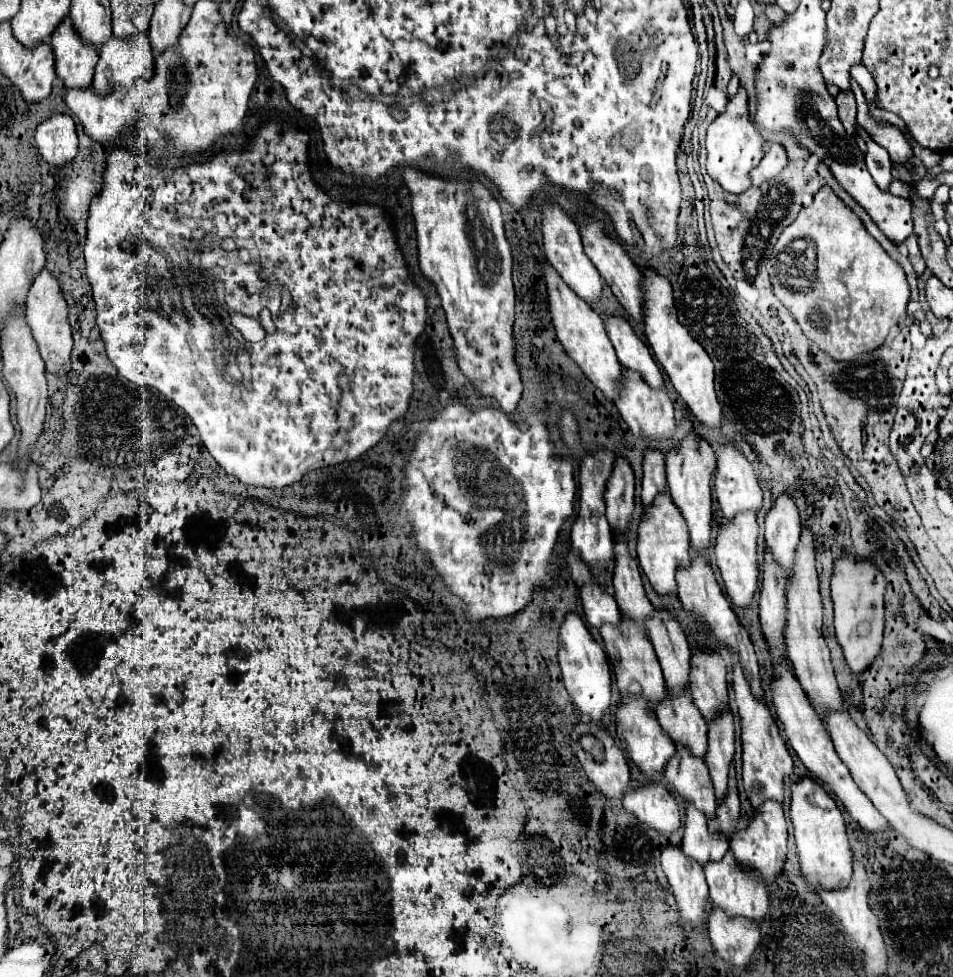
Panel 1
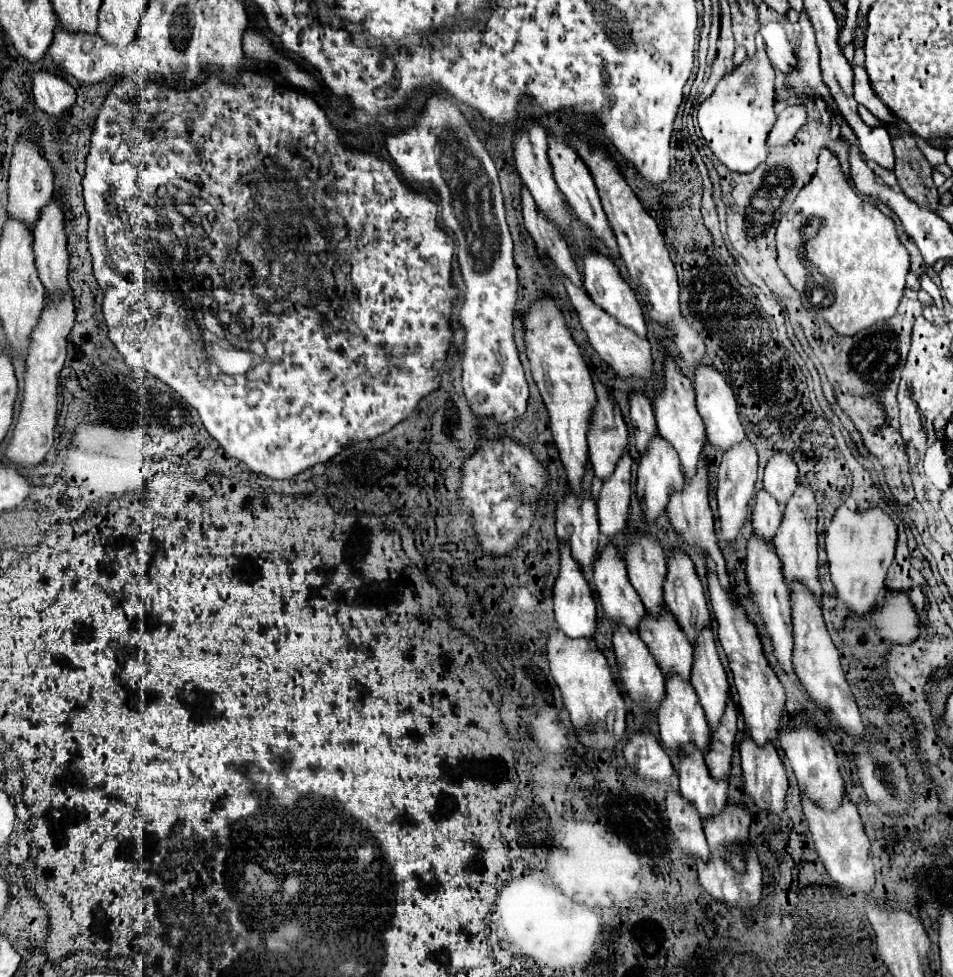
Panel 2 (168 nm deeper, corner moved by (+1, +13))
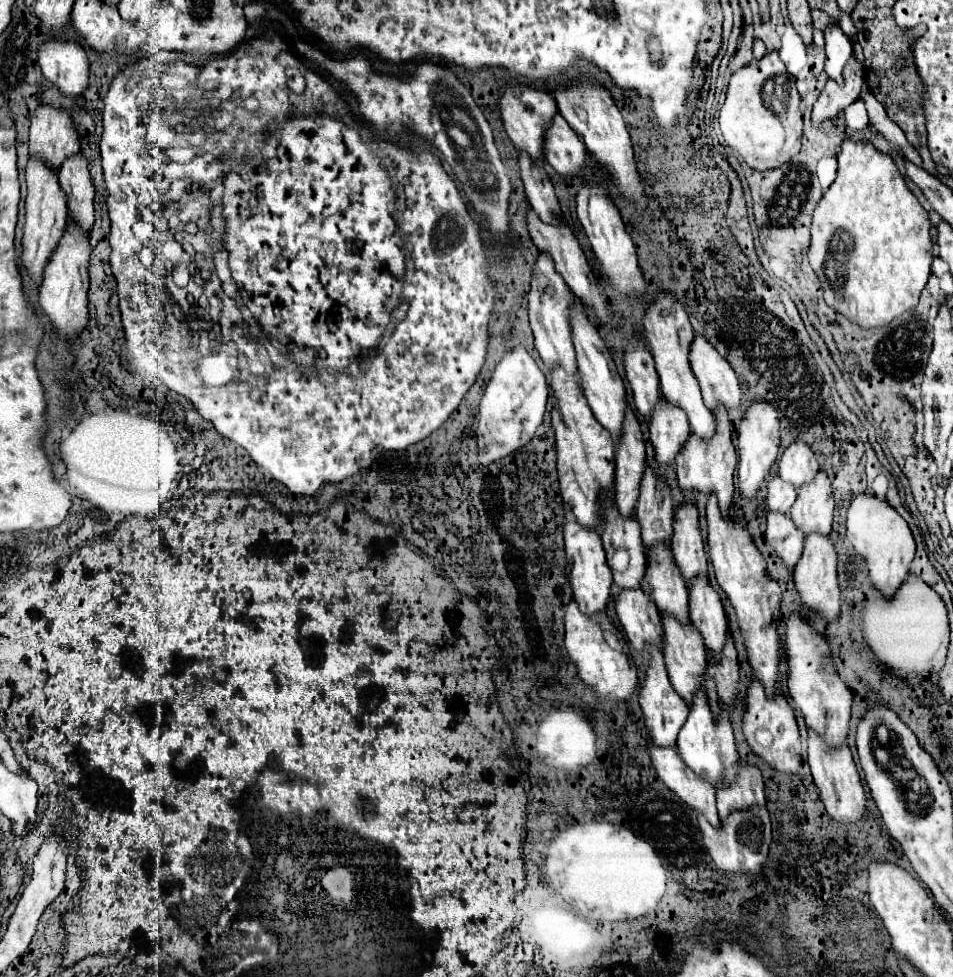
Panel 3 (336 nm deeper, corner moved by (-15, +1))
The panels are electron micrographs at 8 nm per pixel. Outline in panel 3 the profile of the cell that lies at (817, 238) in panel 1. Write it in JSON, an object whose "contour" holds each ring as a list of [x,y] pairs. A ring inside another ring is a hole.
{"contour":[[[850,141],[842,143],[838,153],[838,173],[830,189],[822,195],[818,207],[814,209],[812,219],[812,243],[810,243],[810,265],[818,273],[824,287],[824,299],[838,313],[848,317],[852,323],[858,323],[864,329],[888,325],[892,319],[904,311],[918,305],[920,293],[930,277],[930,217],[928,211],[918,203],[918,199],[908,189],[904,175],[898,171],[894,157],[880,153],[868,141]]]}

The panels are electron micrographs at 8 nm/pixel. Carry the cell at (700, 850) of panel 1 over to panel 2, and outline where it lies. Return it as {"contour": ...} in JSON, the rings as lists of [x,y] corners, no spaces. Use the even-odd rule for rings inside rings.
{"contour":[[[684,745],[684,757],[680,759],[680,793],[692,803],[702,823],[710,817],[718,817],[728,803],[728,783],[714,781],[708,775],[702,753],[694,745]]]}

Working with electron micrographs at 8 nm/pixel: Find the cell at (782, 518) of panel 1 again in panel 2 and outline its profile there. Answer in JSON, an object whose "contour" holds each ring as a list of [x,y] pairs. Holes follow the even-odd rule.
{"contour":[[[776,453],[764,469],[764,491],[768,491],[782,507],[796,491],[798,467],[786,453]]]}

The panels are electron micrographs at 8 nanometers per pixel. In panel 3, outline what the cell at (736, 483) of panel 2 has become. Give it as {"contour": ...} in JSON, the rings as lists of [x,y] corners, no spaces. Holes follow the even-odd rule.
{"contour":[[[756,399],[742,415],[740,425],[738,425],[738,481],[740,481],[740,491],[746,497],[754,497],[770,471],[770,467],[776,463],[778,457],[778,445],[780,445],[780,419],[774,409],[764,399]]]}

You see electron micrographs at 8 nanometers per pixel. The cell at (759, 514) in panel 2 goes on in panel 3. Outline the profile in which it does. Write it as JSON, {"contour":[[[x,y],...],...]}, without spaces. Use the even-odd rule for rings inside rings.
{"contour":[[[774,475],[768,481],[768,509],[770,511],[784,511],[788,513],[790,507],[796,501],[796,489],[794,485],[788,485],[786,481],[782,481],[778,475]]]}

